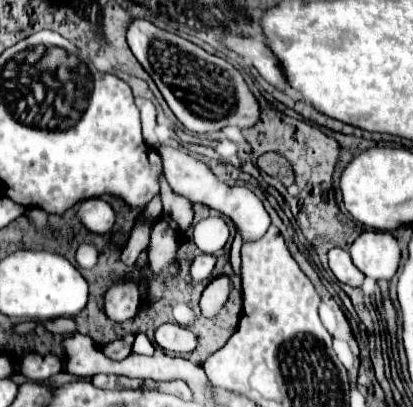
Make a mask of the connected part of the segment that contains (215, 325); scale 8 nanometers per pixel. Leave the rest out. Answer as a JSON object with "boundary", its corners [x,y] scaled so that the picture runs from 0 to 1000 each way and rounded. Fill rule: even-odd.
{"boundary":[[[564,698],[564,713],[559,713],[559,722],[550,732],[554,757],[535,757],[535,767],[525,767],[525,776],[516,776],[516,781],[492,786],[487,762],[482,762],[482,752],[472,742],[472,794],[455,808],[477,821],[477,830],[482,830],[482,855],[472,860],[477,894],[492,894],[487,885],[496,885],[516,865],[525,865],[559,830],[559,821],[574,811],[574,791],[579,791],[574,771],[584,771],[584,747],[579,742],[584,742],[579,698],[574,698],[574,708]],[[489,791],[496,796],[496,821],[487,816]]]}

